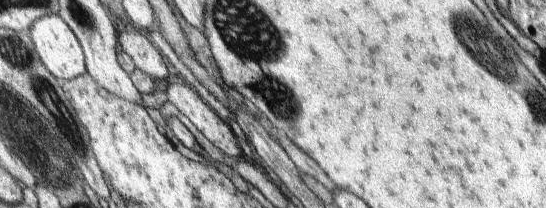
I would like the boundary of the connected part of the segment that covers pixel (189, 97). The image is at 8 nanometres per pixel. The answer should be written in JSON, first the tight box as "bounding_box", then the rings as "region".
{"bounding_box":[167,78,243,155],"region":[[[173,78],[167,87],[168,99],[198,130],[225,154],[243,155],[235,133],[224,117],[219,116],[185,81]]]}

